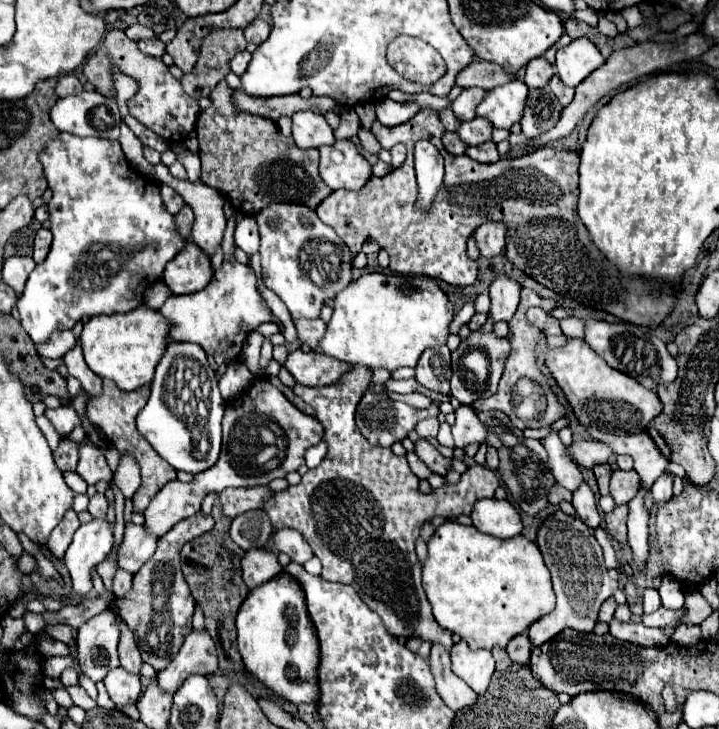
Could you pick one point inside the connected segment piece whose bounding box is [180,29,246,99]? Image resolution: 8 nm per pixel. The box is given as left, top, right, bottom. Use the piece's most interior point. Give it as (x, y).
(219, 46)

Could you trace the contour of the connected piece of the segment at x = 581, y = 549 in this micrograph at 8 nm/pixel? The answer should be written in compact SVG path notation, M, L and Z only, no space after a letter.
M556 511L554 515L546 517L536 533L536 545L544 557L544 563L548 565L552 573L552 583L556 591L556 607L554 611L542 615L538 621L534 621L528 627L528 637L534 647L546 643L554 635L558 635L562 629L572 627L582 633L590 633L596 625L600 605L614 595L618 589L618 581L608 577L608 569L604 565L602 547L598 545L594 531L580 521L580 517L566 515L564 511Z

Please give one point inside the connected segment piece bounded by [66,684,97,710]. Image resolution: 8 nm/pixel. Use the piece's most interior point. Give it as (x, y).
(80, 698)

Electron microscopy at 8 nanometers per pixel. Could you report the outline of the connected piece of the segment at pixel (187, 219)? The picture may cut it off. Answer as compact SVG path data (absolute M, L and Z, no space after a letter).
M184 205L184 209L180 209L180 213L176 215L176 227L178 227L178 231L180 231L182 237L190 237L192 223L194 223L192 207L190 205Z

